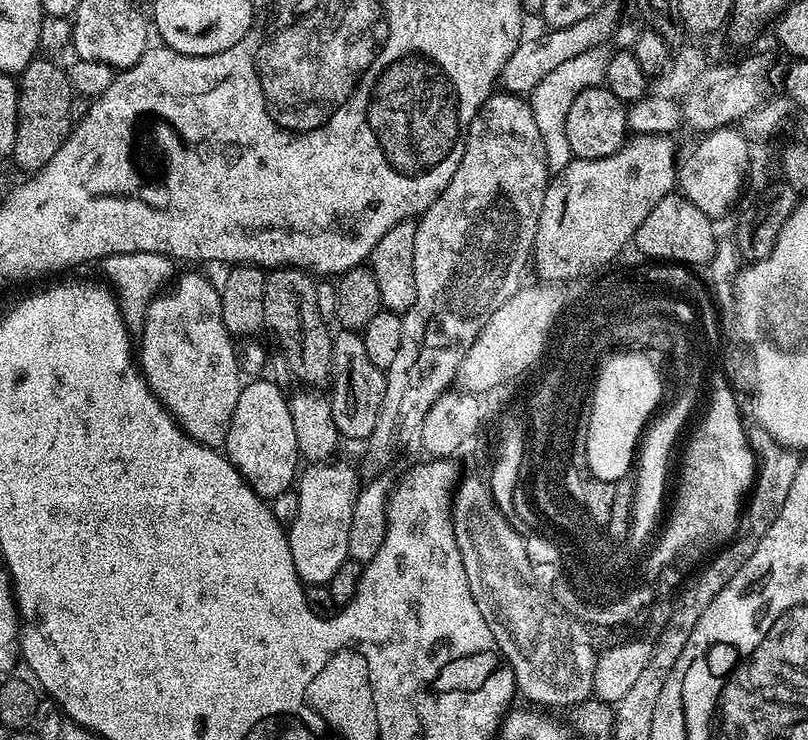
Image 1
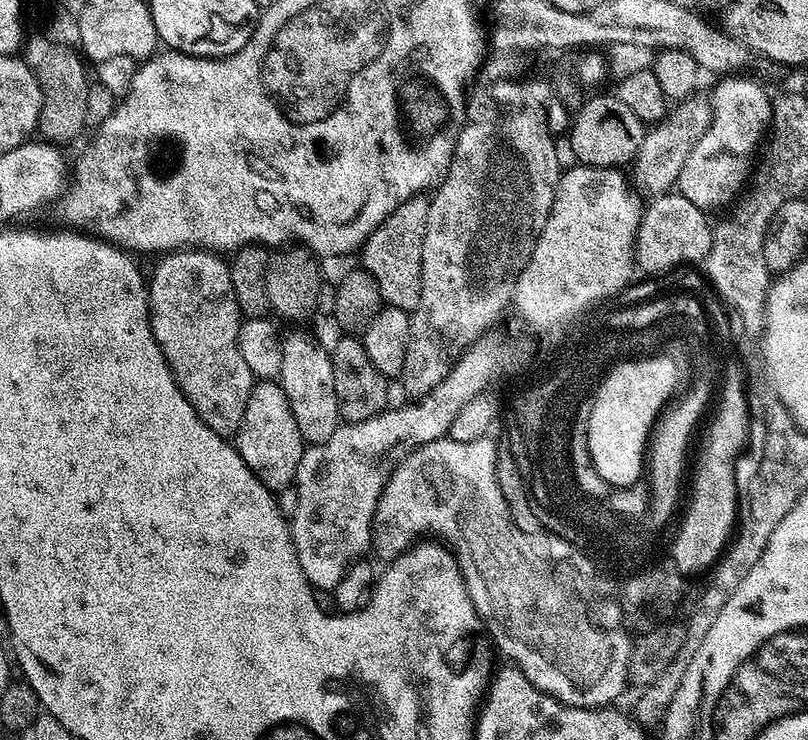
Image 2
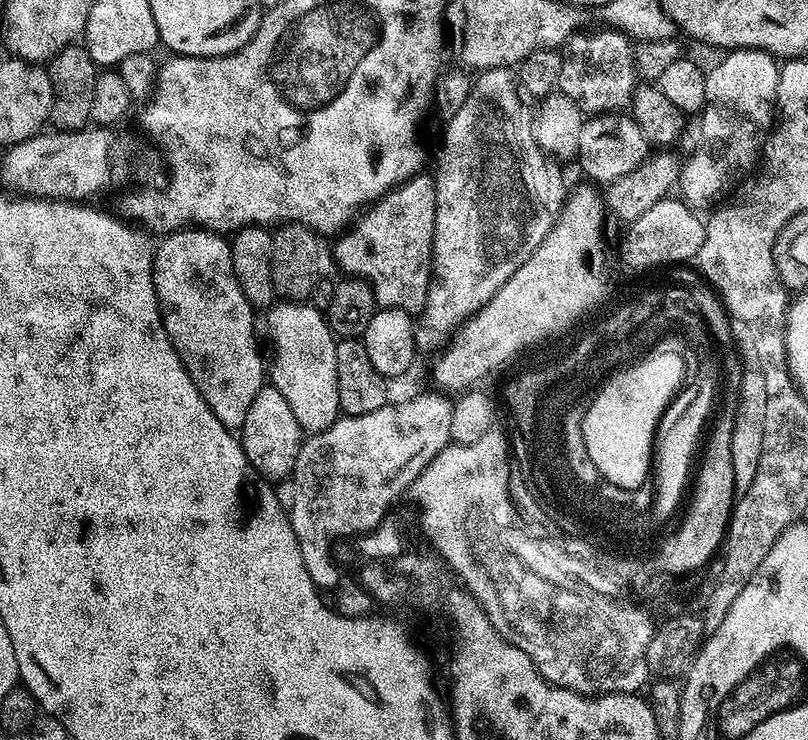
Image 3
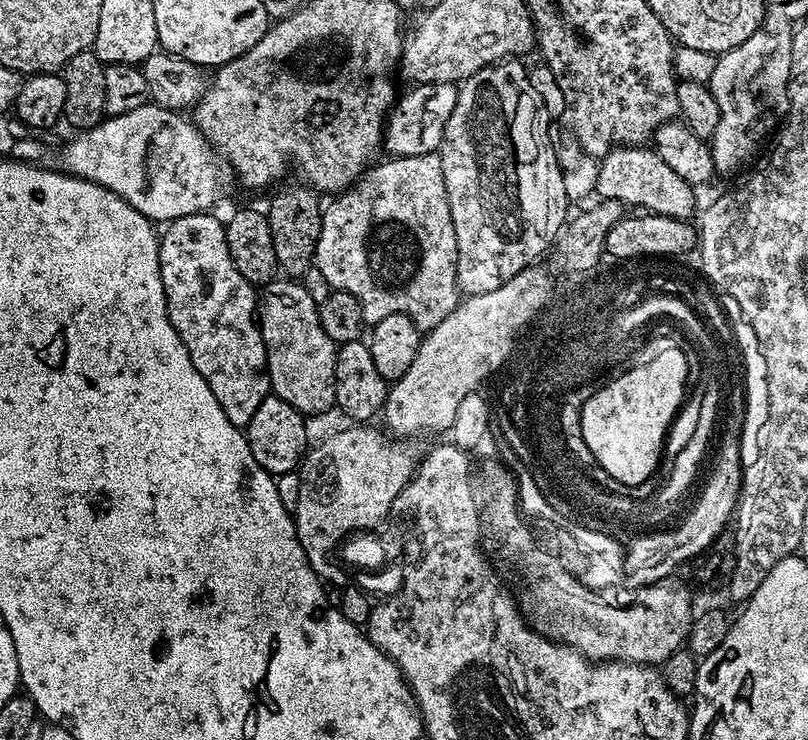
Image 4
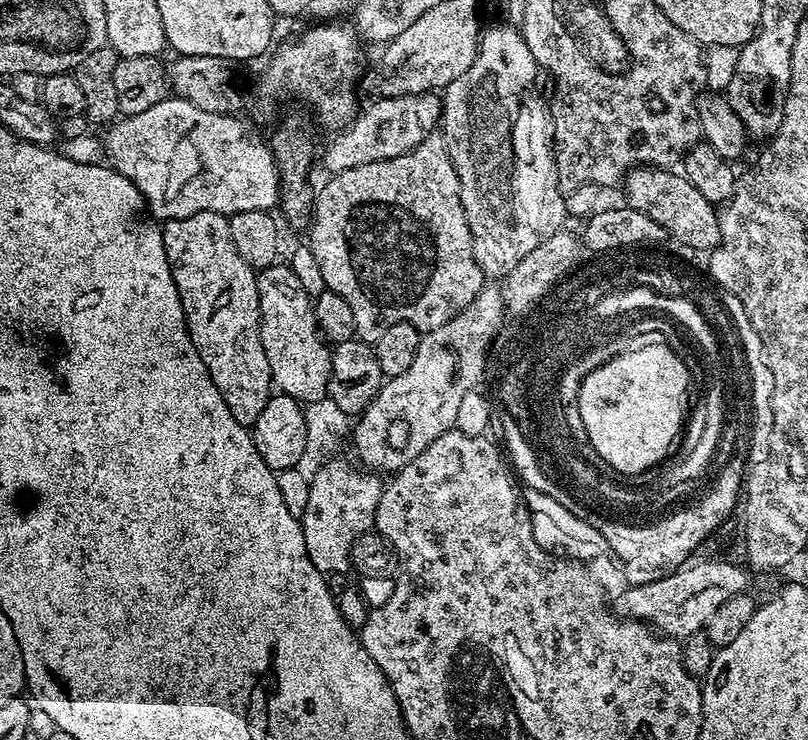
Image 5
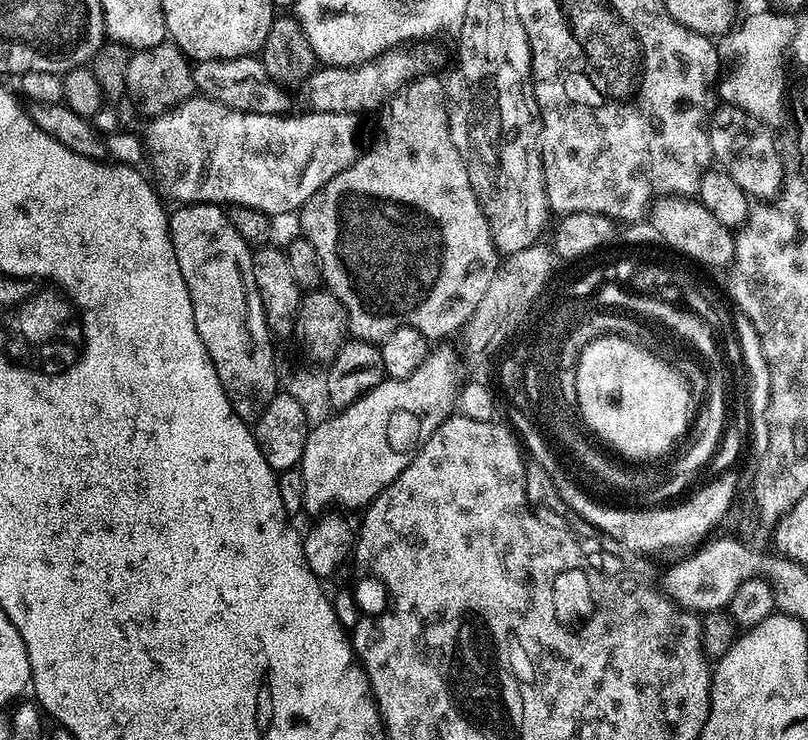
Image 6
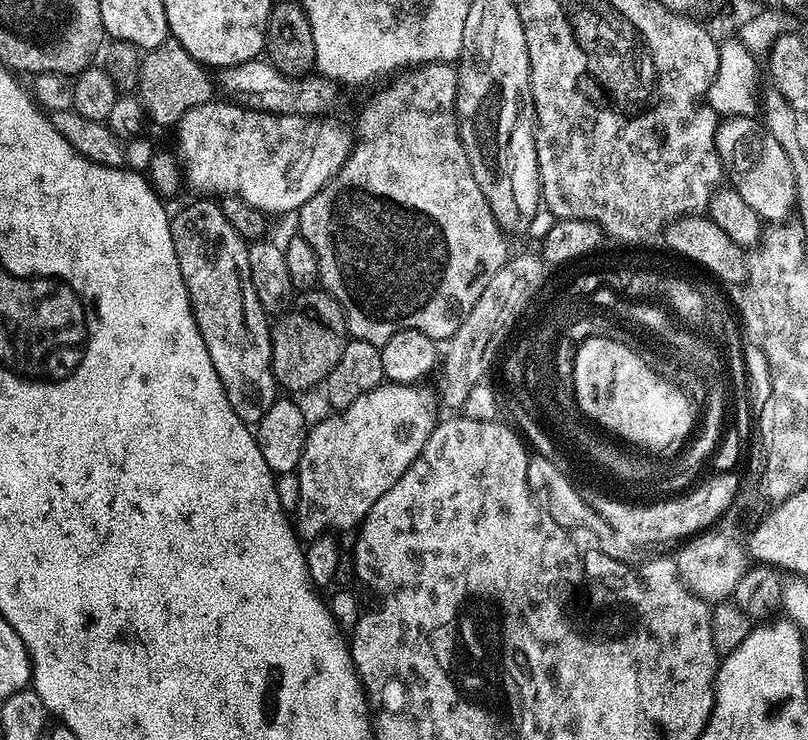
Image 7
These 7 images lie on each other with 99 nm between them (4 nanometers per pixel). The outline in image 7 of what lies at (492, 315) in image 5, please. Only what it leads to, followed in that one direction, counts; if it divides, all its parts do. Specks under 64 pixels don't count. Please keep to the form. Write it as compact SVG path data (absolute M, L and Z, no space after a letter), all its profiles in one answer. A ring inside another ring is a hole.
M391 382L382 383L379 386L377 386L377 388L375 388L374 391L366 393L366 395L364 395L362 398L358 398L358 402L354 402L350 407L341 408L339 410L333 411L331 415L328 415L324 420L313 423L311 427L309 427L308 437L306 438L306 446L302 450L302 458L300 459L300 466L298 469L298 475L301 482L301 496L294 513L294 527L301 541L313 542L321 538L327 537L329 534L336 534L332 532L348 532L351 530L351 528L352 531L359 529L360 523L362 523L362 521L364 521L364 519L366 518L366 514L370 514L370 506L374 506L374 502L378 502L378 498L382 498L382 494L386 494L386 490L390 490L390 486L394 486L394 482L398 482L398 478L402 478L402 474L406 474L406 470L410 466L410 462L414 462L414 458L418 458L418 454L422 450L422 446L426 446L426 442L430 438L430 434L432 433L432 431L434 431L434 429L436 429L436 425L438 423L438 415L436 416L435 410L432 409L432 400L430 397L428 397L427 390L420 387L424 386L413 386L410 384L394 384Z

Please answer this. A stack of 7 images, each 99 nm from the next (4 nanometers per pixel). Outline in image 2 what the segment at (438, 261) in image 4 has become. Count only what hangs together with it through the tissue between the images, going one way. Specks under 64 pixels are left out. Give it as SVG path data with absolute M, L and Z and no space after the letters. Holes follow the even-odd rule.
M423 195L410 198L387 216L366 238L358 253L363 271L378 282L380 299L387 307L415 312L422 298L422 244L426 242L428 200Z

